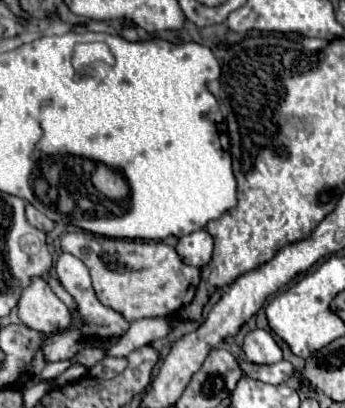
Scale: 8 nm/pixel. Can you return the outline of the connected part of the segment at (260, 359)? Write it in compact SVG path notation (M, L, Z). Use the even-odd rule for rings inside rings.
M261 329L247 333L243 351L245 351L245 359L255 365L271 365L271 363L277 363L283 359L281 349L275 343L275 339L271 337L271 333L261 331Z

